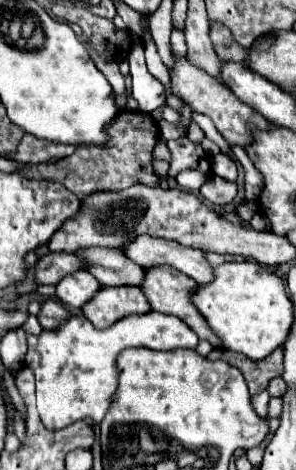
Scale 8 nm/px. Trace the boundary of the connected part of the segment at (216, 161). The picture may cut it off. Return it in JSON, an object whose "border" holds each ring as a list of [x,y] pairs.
{"border":[[[224,153],[212,157],[212,171],[226,181],[236,181],[236,161]]]}

